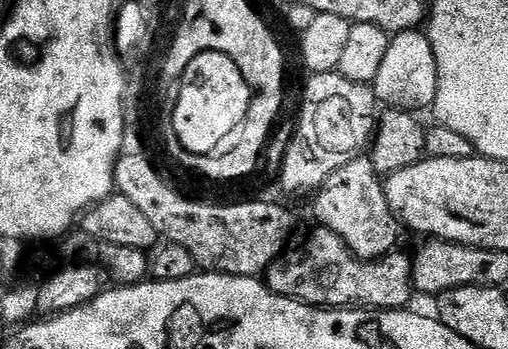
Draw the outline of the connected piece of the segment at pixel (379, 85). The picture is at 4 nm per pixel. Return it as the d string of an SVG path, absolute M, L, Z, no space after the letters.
M421 29L404 31L390 38L383 65L379 65L379 73L375 73L371 84L378 104L414 113L421 113L424 107L425 110L432 108L437 96L437 62L433 52L434 40L428 39L423 32Z

